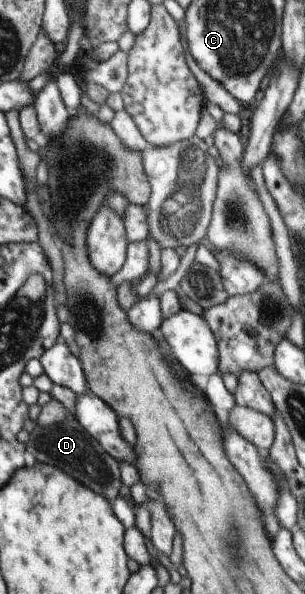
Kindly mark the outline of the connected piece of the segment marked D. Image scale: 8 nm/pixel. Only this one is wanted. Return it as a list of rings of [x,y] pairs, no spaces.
[[[68,417],[51,427],[35,427],[35,431],[29,434],[26,450],[35,456],[37,462],[49,463],[75,477],[77,481],[81,479],[83,485],[89,485],[93,491],[104,495],[111,503],[124,489],[119,462],[75,419]]]

